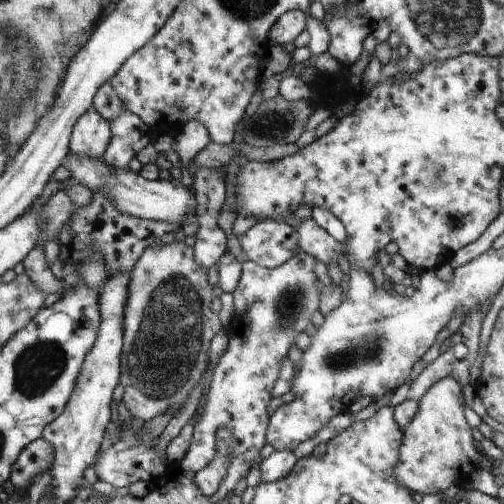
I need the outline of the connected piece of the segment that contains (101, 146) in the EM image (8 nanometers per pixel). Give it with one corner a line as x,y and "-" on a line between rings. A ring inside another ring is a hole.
97,110
86,111
73,128
69,152
74,156
102,159
110,143
111,129
110,122

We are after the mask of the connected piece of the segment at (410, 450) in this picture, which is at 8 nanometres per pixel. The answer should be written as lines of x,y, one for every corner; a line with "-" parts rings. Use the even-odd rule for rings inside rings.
450,376
426,390
419,400
416,416
403,430
394,470
398,485
412,494
436,494
450,486
461,487
470,474
479,468
478,458
482,452
464,418
464,406
462,384

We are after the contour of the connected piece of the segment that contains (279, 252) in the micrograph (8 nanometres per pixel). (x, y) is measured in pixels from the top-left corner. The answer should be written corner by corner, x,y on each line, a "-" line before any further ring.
260,221
238,236
245,260
278,268
299,252
298,232
289,222

